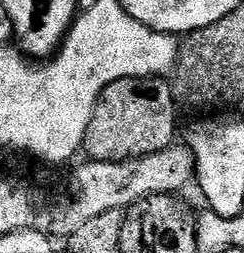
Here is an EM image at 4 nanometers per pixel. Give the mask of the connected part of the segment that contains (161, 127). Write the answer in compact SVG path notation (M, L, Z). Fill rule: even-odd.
M166 78L113 81L113 85L99 94L93 117L89 117L89 125L83 134L82 154L92 163L120 163L149 157L149 153L161 153L176 142L175 111L177 112L175 94L171 92L170 82Z

